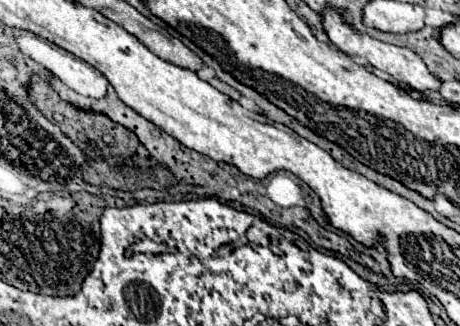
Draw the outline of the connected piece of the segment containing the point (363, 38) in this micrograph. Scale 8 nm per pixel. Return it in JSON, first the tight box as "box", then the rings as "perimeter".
{"box":[322,8,440,92],"perimeter":[[[326,8],[324,14],[322,14],[322,24],[324,24],[324,30],[330,38],[332,44],[336,44],[342,52],[350,54],[350,56],[360,56],[360,58],[366,58],[370,60],[370,64],[376,68],[376,70],[382,70],[386,74],[390,74],[396,82],[408,86],[408,88],[414,88],[418,92],[426,92],[426,90],[434,90],[438,92],[440,90],[440,80],[426,68],[426,64],[420,60],[420,56],[416,52],[412,52],[410,48],[400,48],[400,46],[392,46],[392,44],[386,44],[382,40],[376,40],[372,38],[370,34],[362,34],[350,26],[346,26],[342,22],[342,18],[338,16],[338,12],[334,8]]]}

